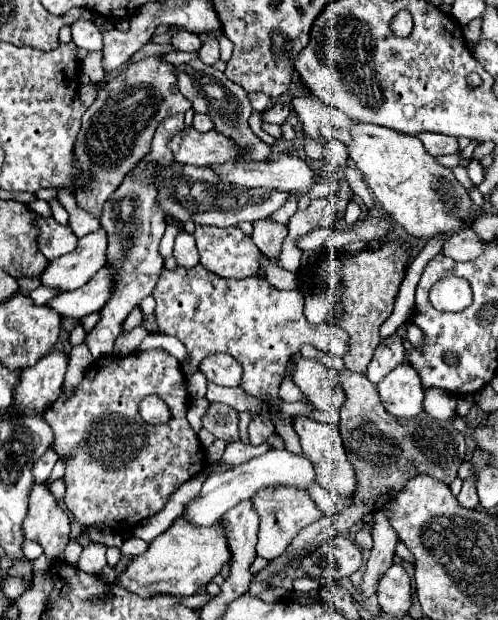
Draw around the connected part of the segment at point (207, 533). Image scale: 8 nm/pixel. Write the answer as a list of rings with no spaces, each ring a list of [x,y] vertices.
[[[178,518],[164,534],[150,542],[148,550],[136,556],[124,572],[116,578],[116,586],[124,590],[152,598],[158,594],[172,594],[172,596],[190,596],[204,588],[230,560],[230,550],[226,546],[226,538],[220,530],[220,524],[208,528],[196,528]]]

